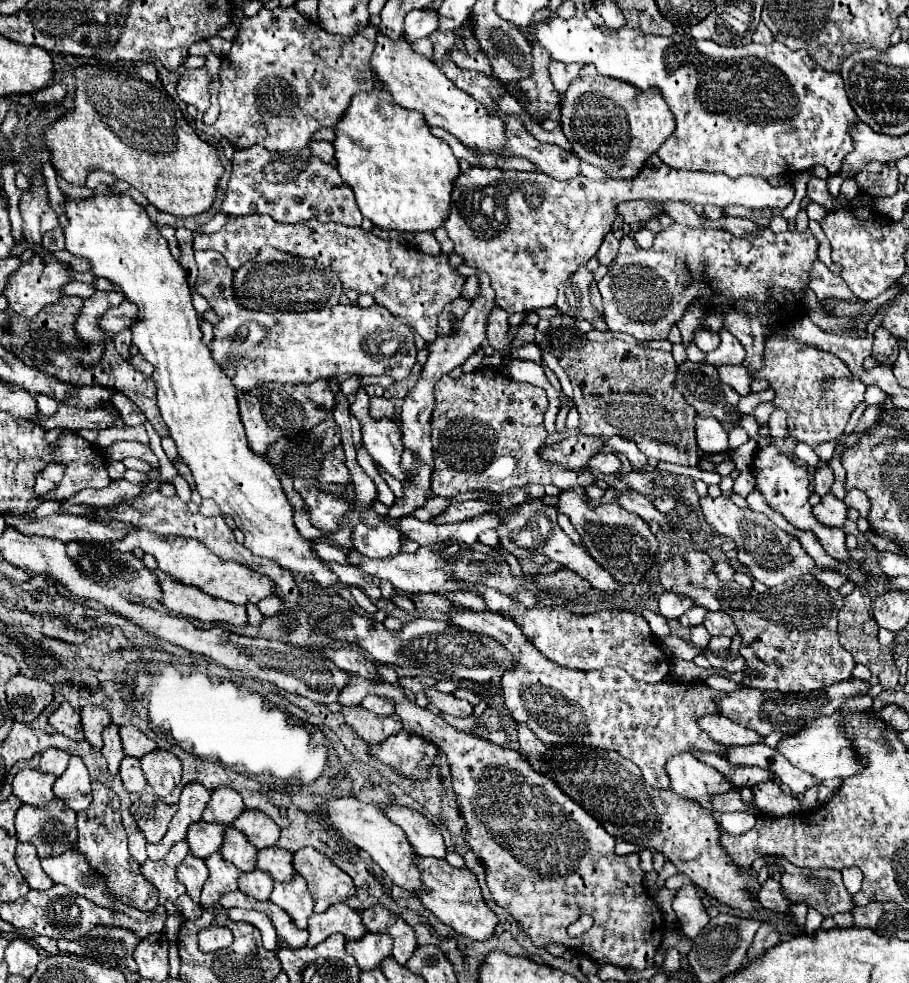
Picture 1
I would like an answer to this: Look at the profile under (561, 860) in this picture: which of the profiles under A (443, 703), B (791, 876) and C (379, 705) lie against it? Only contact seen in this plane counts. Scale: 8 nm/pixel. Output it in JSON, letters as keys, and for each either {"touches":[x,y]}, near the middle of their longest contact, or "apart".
{"A":{"touches":[434,711]},"B":"apart","C":{"touches":[377,695]}}

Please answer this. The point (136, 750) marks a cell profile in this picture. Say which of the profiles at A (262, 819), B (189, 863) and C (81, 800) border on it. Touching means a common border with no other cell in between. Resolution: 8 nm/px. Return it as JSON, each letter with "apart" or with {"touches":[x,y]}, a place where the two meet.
{"A":"apart","B":"apart","C":"apart"}

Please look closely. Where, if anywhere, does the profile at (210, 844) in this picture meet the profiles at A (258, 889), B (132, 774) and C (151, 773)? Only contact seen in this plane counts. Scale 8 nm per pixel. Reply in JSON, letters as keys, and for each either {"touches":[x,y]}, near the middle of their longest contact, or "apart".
{"A":"apart","B":"apart","C":"apart"}

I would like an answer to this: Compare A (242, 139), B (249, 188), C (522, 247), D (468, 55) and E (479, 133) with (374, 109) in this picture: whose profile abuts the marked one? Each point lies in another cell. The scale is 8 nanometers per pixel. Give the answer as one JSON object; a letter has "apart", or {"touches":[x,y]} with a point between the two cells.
{"A":{"touches":[350,103]},"B":{"touches":[349,188]},"C":{"touches":[451,199]},"D":"apart","E":{"touches":[407,109]}}

